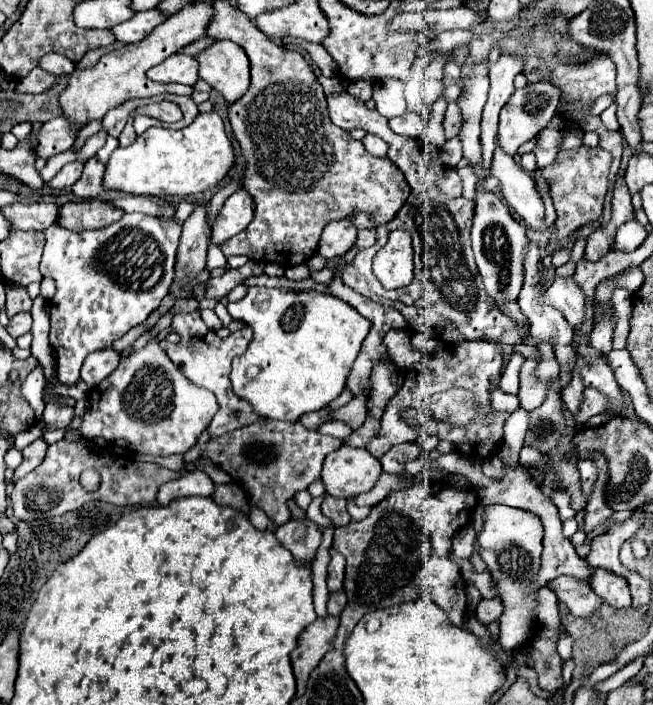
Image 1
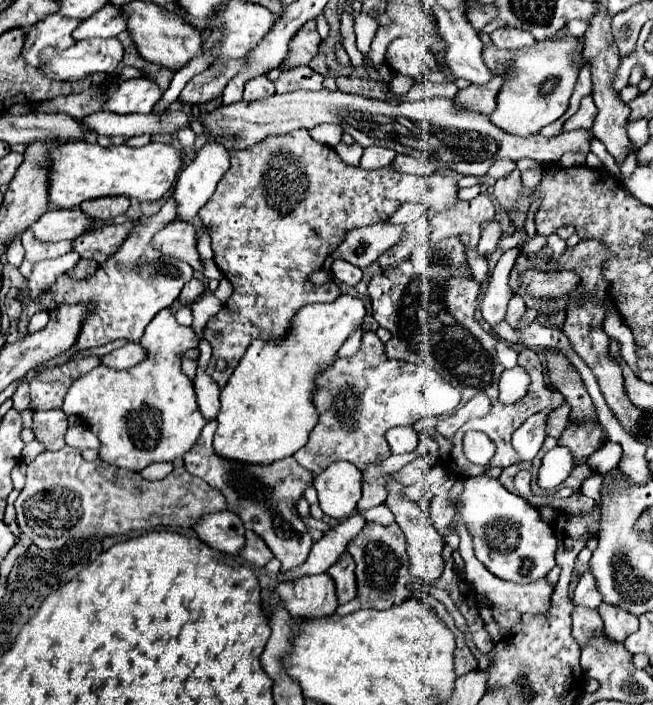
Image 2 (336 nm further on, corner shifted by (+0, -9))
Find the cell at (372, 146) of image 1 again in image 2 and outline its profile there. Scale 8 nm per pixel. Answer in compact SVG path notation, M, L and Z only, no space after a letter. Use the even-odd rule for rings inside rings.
M337 143L337 147L333 147L337 151L337 155L349 163L349 165L359 165L361 157L363 157L363 147L359 147L359 143L353 145L345 145L345 143Z

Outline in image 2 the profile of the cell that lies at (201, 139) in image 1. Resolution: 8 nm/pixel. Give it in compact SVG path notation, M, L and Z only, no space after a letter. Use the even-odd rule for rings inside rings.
M71 141L63 147L57 147L53 153L51 165L51 203L61 209L79 207L87 199L123 195L139 201L159 201L175 183L183 159L181 151L167 143L149 143L145 147L127 147L127 145L91 145L85 141Z

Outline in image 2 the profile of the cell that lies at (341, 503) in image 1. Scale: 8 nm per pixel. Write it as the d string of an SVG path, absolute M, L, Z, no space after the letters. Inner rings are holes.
M347 551L337 559L337 563L333 563L327 569L327 575L331 575L337 585L339 605L343 605L355 597L355 591L357 591L355 589L355 561Z

